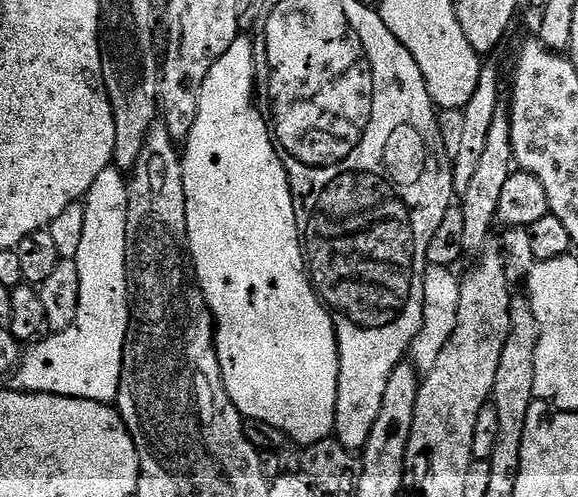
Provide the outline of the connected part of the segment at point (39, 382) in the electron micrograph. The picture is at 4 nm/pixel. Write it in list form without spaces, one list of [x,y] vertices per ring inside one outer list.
[[[111,167],[96,175],[84,198],[84,236],[80,238],[80,251],[76,258],[80,271],[80,307],[76,311],[76,319],[72,327],[59,333],[51,332],[25,350],[16,369],[19,390],[50,393],[53,397],[75,397],[81,401],[117,402],[122,356],[130,330],[130,306],[126,296],[126,208],[129,202],[127,178],[117,168]]]

